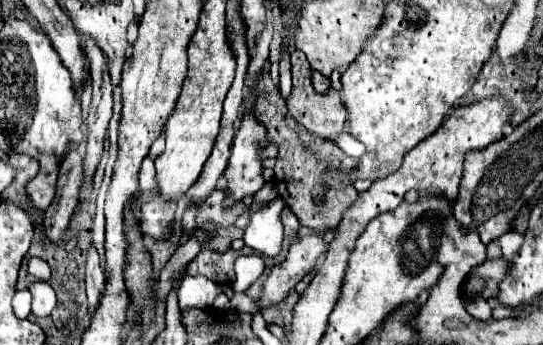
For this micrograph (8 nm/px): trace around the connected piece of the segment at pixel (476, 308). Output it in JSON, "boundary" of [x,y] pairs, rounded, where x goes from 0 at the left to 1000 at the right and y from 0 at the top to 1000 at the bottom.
{"boundary":[[[888,858],[875,861],[875,870],[864,870],[864,875],[856,875],[856,887],[860,887],[860,904],[867,904],[867,916],[875,916],[878,928],[908,928],[908,916],[904,916],[904,878],[897,875],[897,870],[890,870]]]}

